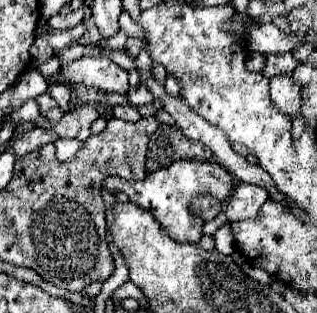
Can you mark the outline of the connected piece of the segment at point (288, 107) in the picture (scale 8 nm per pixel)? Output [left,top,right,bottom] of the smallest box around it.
[271,74,301,118]

